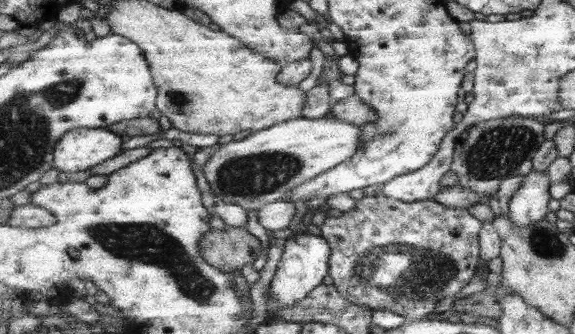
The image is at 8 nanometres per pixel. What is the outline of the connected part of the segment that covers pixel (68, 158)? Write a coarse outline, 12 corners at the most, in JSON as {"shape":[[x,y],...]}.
{"shape":[[103,128],[67,132],[53,167],[85,171],[123,152],[123,139]]}

